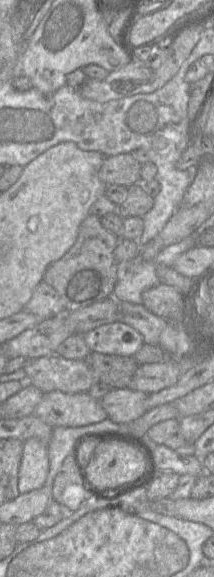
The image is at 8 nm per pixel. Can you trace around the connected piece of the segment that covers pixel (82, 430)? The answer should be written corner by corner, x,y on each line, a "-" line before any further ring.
110,419
80,427
54,427
48,445
49,471
44,486
51,489
54,478
64,459
73,453
77,441
87,433
100,433
108,430
123,429
126,425
117,424

